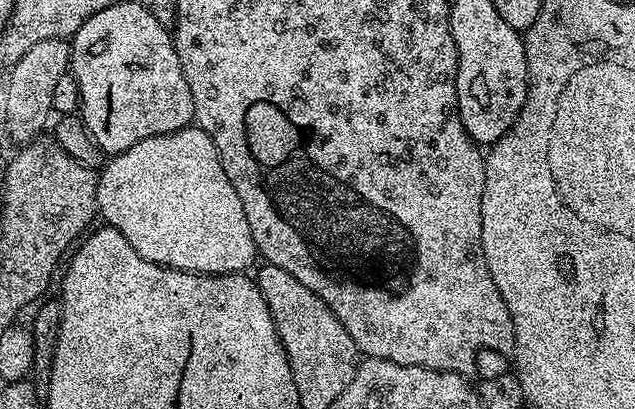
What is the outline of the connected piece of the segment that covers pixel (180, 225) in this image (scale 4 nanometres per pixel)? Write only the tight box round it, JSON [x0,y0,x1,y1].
[95,124,256,274]

